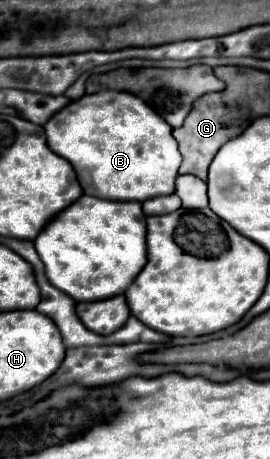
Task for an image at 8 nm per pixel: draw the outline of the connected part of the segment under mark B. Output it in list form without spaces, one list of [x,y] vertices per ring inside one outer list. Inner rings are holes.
[[[98,91],[94,95],[82,95],[76,101],[70,101],[56,117],[52,117],[46,125],[46,139],[54,153],[68,159],[74,167],[78,181],[86,195],[112,199],[112,201],[146,201],[148,197],[168,195],[174,191],[174,181],[178,177],[180,167],[180,151],[178,143],[172,135],[172,127],[138,95],[126,91]]]

